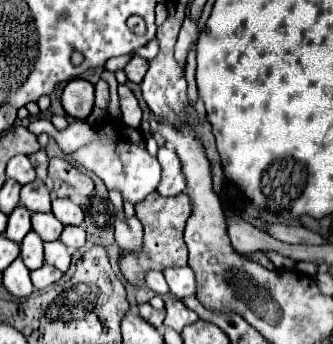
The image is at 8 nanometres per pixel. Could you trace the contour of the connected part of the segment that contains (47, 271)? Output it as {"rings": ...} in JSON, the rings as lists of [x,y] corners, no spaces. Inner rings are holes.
{"rings":[[[47,263],[41,269],[31,271],[31,281],[33,281],[35,289],[45,289],[45,287],[57,283],[61,277],[63,277],[63,273],[57,271],[53,265],[47,265]]]}

